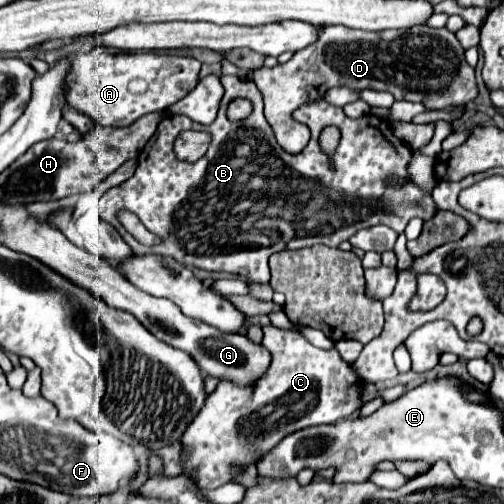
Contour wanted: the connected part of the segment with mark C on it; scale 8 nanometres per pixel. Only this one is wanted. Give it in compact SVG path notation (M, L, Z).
M274 325L262 327L262 331L262 345L272 353L272 363L266 375L252 387L236 387L228 381L218 383L216 391L208 397L200 415L196 415L196 419L188 425L188 431L180 439L182 471L186 477L194 477L202 489L218 489L234 481L234 477L246 465L256 465L286 435L310 425L336 423L344 417L350 417L356 409L362 407L362 379L356 367L352 363L346 363L336 349L318 349L300 333L278 329Z

